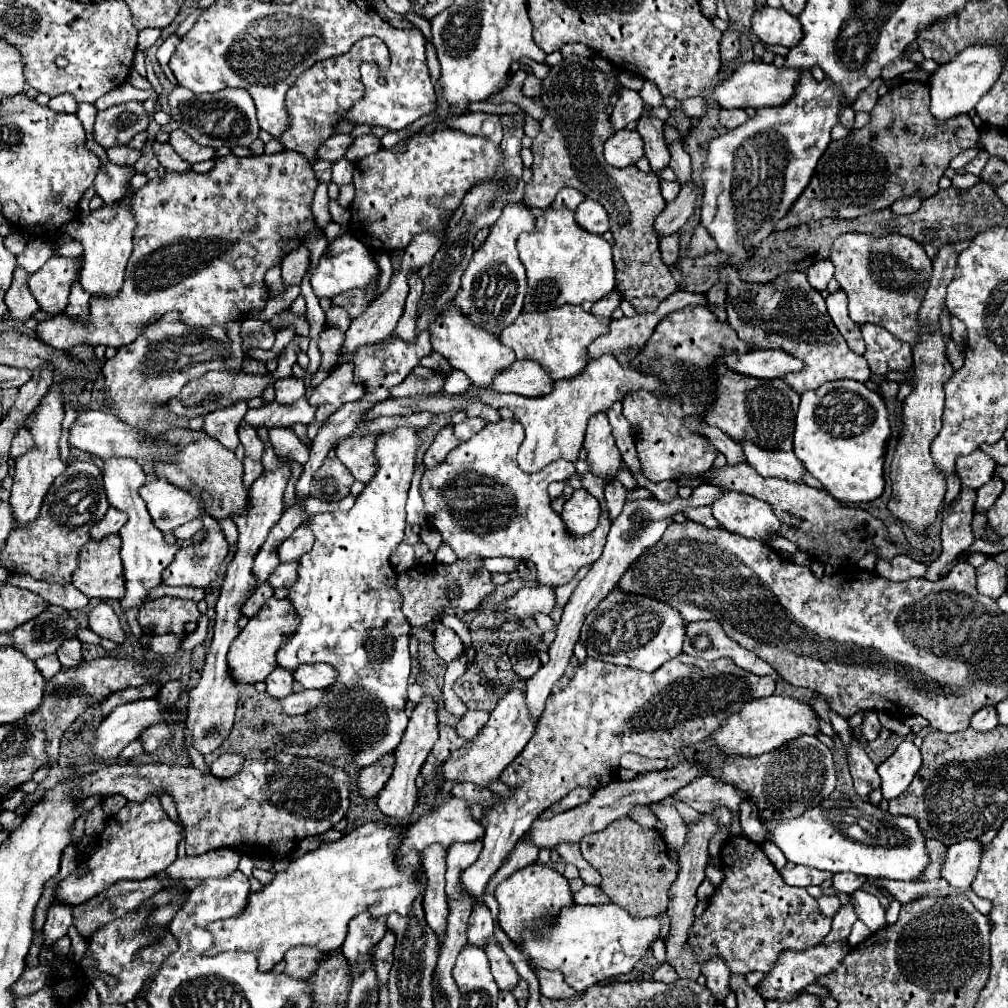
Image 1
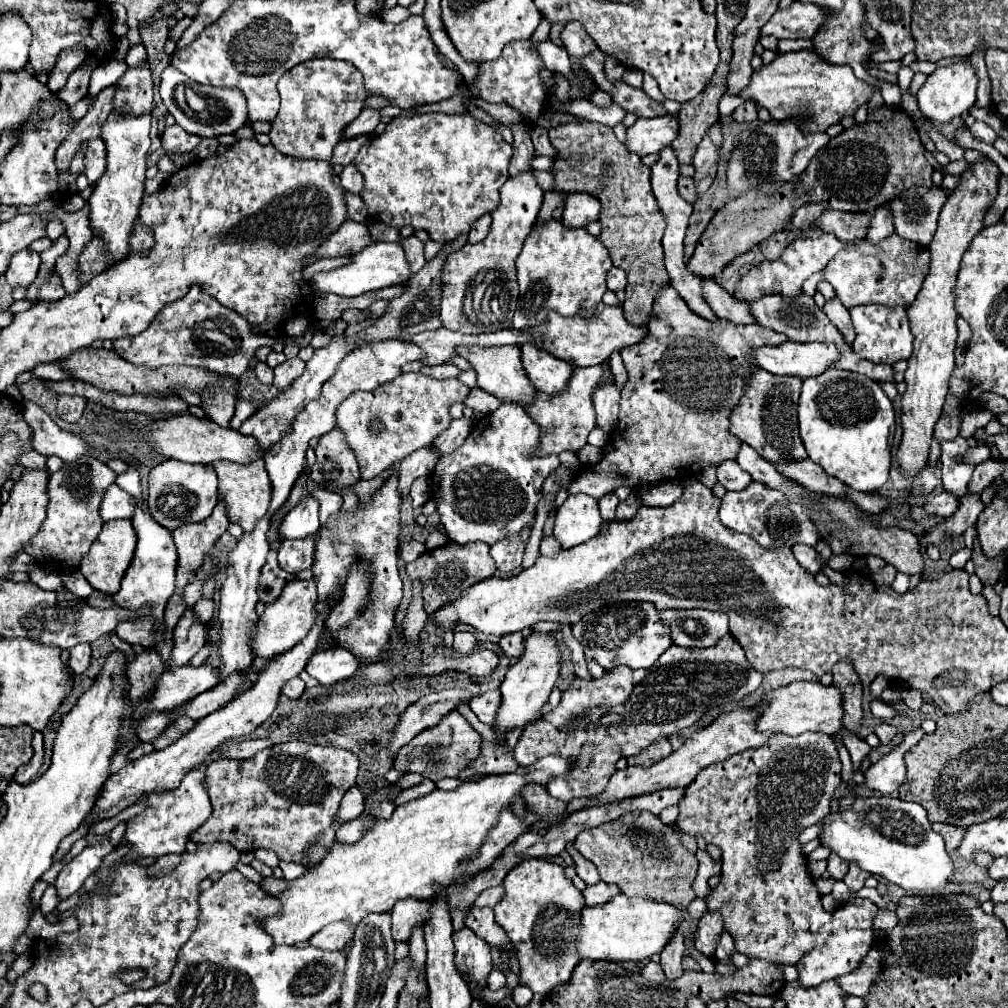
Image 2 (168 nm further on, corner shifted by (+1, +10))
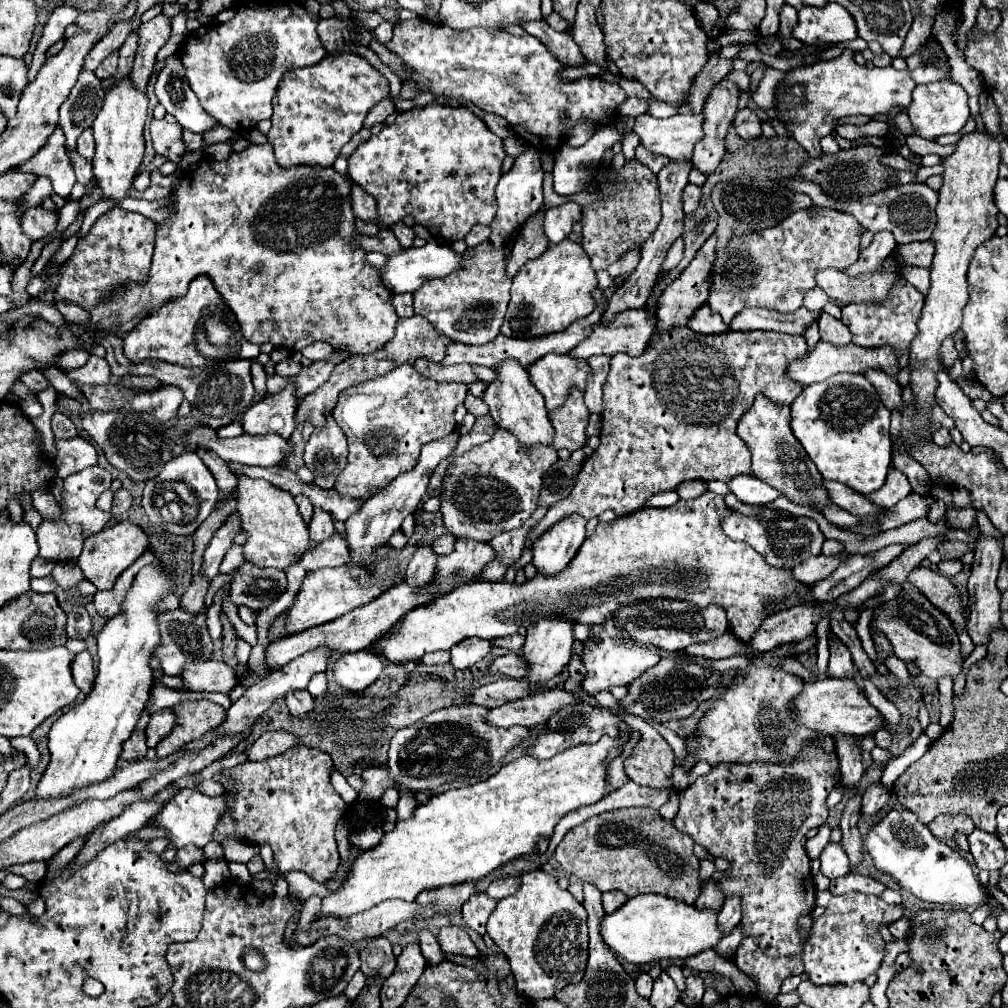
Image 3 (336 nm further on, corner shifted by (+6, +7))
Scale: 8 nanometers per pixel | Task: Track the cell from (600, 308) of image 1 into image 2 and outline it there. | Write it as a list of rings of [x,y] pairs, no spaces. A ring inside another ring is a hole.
[[[612,267],[610,273],[608,273],[606,285],[608,285],[608,291],[614,291],[614,293],[624,291],[624,287],[626,287],[626,273],[622,269],[618,269],[618,267]]]

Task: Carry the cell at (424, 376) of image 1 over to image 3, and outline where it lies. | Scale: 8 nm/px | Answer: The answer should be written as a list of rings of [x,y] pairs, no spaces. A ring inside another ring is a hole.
[[[423,362],[423,376],[433,378],[437,382],[463,382],[463,384],[471,384],[477,380],[473,366],[471,364],[457,364],[457,366],[441,366],[435,362]]]

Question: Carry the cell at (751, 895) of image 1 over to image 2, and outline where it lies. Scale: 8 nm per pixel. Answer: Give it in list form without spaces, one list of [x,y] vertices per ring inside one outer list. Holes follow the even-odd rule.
[[[802,733],[798,737],[774,735],[768,739],[768,745],[748,749],[746,753],[702,769],[686,787],[686,795],[678,803],[680,815],[676,825],[688,835],[702,835],[706,843],[722,849],[720,883],[706,897],[706,905],[708,911],[714,913],[714,909],[718,909],[722,913],[724,929],[732,935],[738,953],[778,965],[796,965],[804,953],[822,945],[830,935],[832,913],[820,903],[820,893],[806,869],[798,833],[828,815],[838,783],[840,759],[832,737],[824,733]]]

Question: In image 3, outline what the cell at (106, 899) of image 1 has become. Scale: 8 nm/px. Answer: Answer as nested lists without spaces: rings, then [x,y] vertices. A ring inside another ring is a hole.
[[[189,846],[189,848],[179,848],[175,862],[177,862],[181,868],[189,868],[189,866],[193,866],[193,864],[197,864],[197,862],[205,862],[205,852],[203,852],[203,848],[193,848],[193,846]]]

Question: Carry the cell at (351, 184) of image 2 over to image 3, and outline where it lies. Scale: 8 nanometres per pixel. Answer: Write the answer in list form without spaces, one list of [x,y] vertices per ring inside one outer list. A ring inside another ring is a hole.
[[[353,184],[353,212],[355,212],[355,218],[363,220],[363,222],[373,222],[373,224],[379,224],[377,222],[377,202],[373,200],[373,196],[369,196],[361,186]]]

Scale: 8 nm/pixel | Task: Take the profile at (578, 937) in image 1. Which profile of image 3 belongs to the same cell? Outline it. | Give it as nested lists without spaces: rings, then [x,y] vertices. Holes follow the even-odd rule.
[[[641,894],[629,898],[625,908],[607,914],[601,922],[601,936],[605,944],[633,964],[649,964],[665,958],[689,958],[703,950],[715,948],[723,938],[717,914],[713,910],[697,910],[661,894]]]

